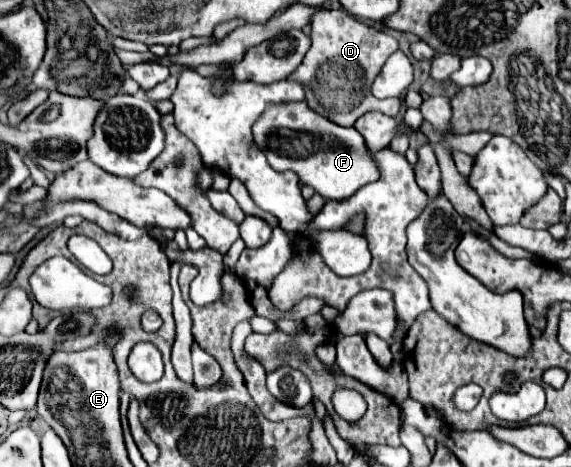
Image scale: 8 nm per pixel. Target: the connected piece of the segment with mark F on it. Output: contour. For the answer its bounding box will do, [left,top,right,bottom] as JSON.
[253,101,379,199]

